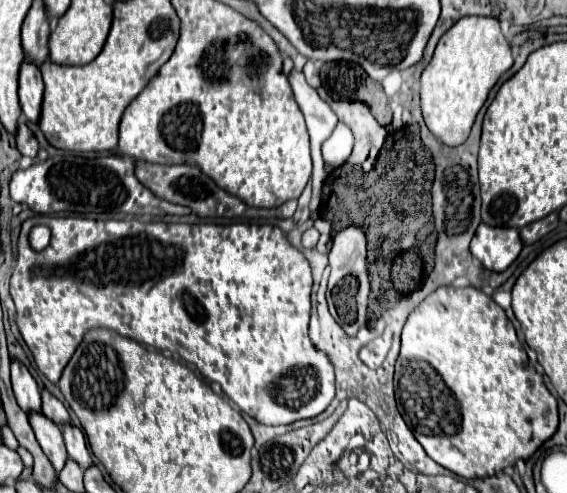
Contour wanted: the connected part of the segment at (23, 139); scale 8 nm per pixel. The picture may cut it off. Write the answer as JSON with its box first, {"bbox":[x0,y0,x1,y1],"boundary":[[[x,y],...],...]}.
{"bbox":[16,122,38,158],"boundary":[[[20,122],[20,130],[16,134],[16,146],[22,156],[30,156],[30,158],[38,156],[38,142],[24,122]]]}

